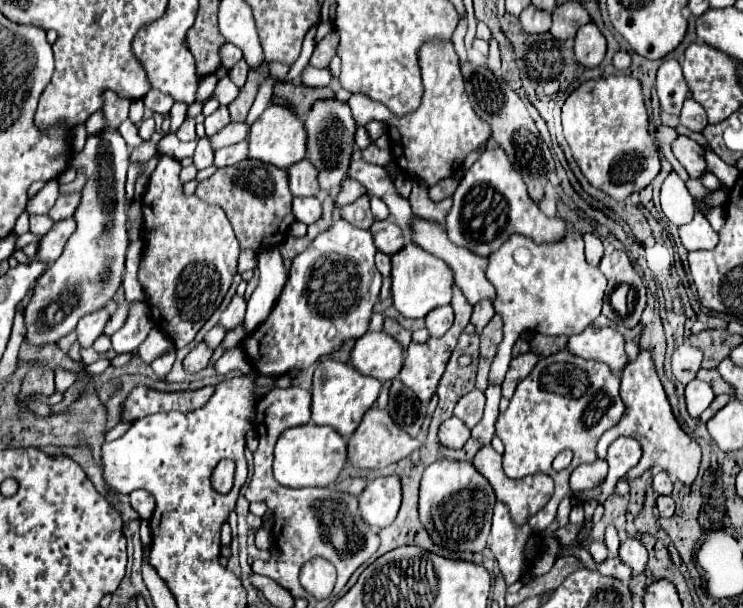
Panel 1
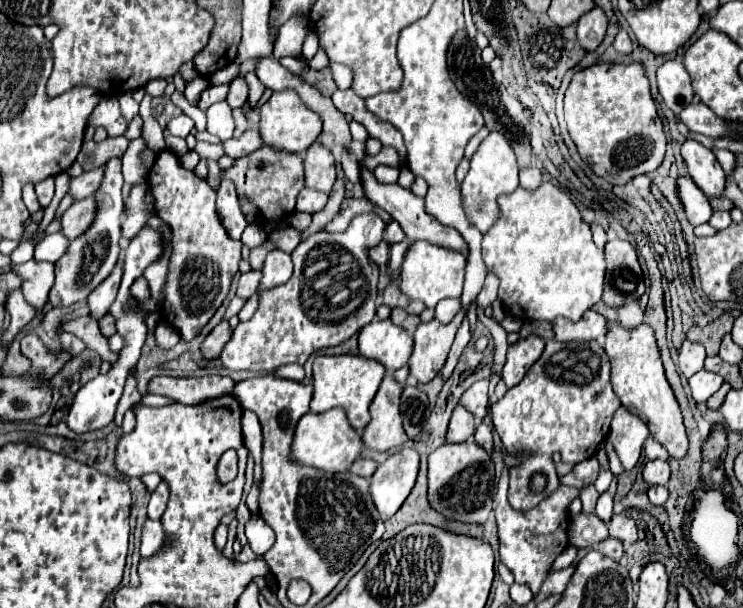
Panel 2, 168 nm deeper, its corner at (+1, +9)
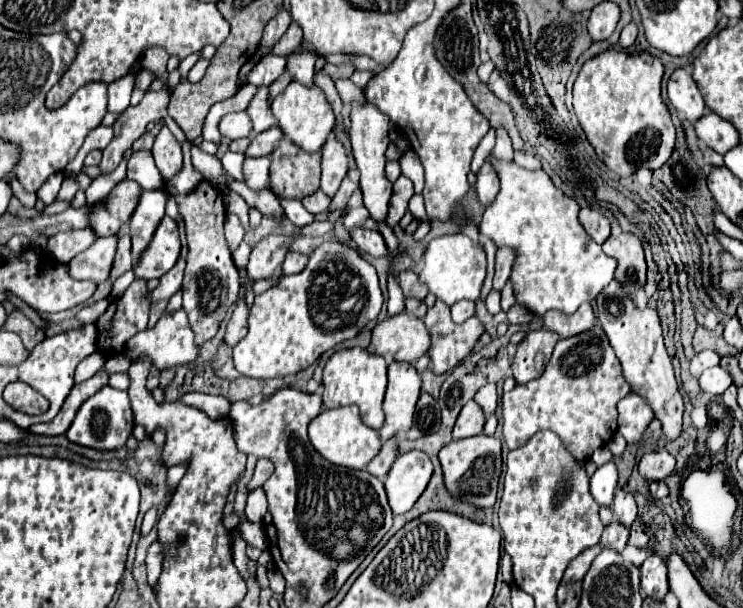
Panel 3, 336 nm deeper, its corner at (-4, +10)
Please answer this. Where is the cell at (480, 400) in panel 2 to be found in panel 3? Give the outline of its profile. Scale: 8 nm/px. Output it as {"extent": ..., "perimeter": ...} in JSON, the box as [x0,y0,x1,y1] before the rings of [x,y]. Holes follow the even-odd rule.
{"extent":[475,383,499,415],"perimeter":[[[487,383],[483,385],[477,393],[475,393],[475,401],[481,405],[481,409],[485,411],[485,415],[493,415],[495,413],[495,407],[499,403],[499,397],[497,397],[497,387],[493,383]]]}

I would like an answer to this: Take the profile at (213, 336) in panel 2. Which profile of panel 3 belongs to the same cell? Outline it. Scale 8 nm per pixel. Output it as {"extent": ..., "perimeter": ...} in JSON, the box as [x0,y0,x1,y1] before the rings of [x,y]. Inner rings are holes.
{"extent":[225,301,249,347],"perimeter":[[[239,301],[229,323],[227,323],[227,329],[225,329],[225,345],[229,347],[235,347],[247,333],[247,315],[249,315],[249,309],[245,305],[245,301]]]}

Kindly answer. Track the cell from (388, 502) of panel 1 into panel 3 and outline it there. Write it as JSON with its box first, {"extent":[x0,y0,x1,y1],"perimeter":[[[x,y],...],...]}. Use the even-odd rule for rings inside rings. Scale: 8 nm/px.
{"extent":[385,451,433,515],"perimeter":[[[409,451],[395,459],[387,477],[385,491],[395,515],[409,511],[425,491],[433,473],[431,459],[423,451]]]}

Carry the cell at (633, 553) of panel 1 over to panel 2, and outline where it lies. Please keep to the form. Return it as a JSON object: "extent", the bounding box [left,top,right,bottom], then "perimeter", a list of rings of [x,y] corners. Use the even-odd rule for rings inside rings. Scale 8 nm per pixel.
{"extent":[608,514,638,546],"perimeter":[[[614,514],[612,520],[610,520],[610,524],[608,524],[608,528],[610,528],[610,536],[620,538],[626,546],[632,544],[632,542],[636,542],[636,538],[638,538],[636,524],[626,514]]]}

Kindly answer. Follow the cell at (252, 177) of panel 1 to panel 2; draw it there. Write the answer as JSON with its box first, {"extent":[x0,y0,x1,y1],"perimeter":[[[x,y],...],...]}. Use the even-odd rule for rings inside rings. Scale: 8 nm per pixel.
{"extent":[222,146,304,220],"perimeter":[[[272,146],[238,158],[230,170],[222,170],[222,178],[234,180],[240,194],[252,198],[266,220],[284,220],[296,204],[296,196],[304,188],[304,154],[288,154]]]}

